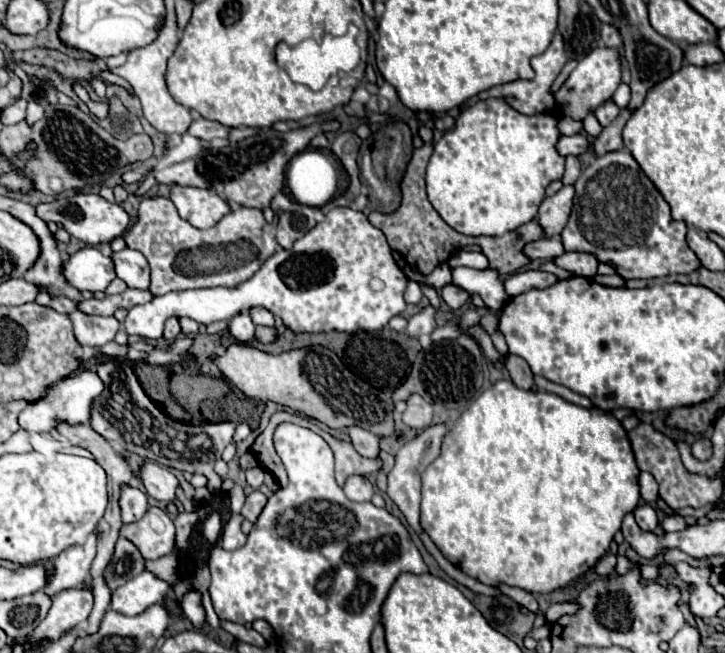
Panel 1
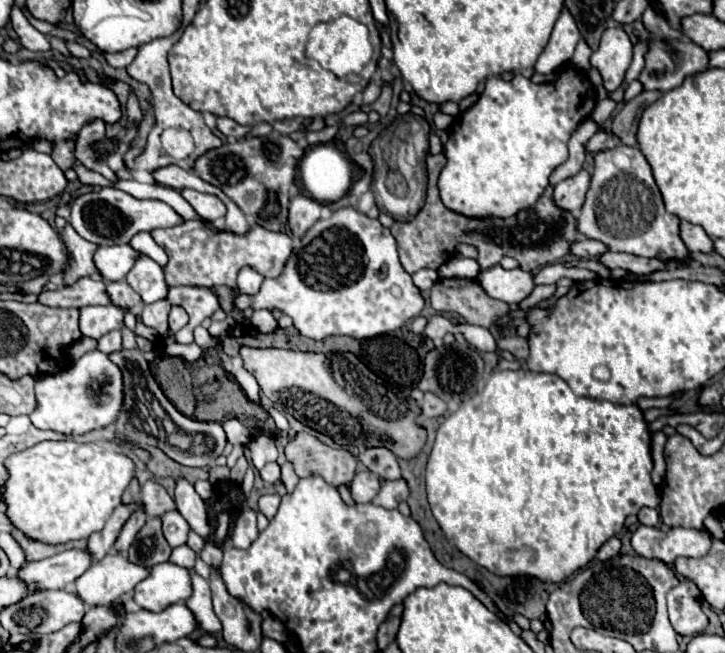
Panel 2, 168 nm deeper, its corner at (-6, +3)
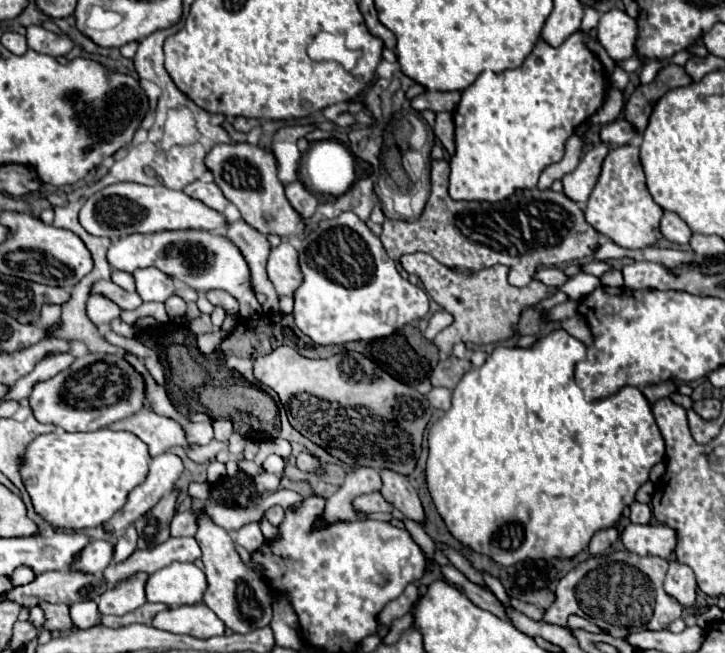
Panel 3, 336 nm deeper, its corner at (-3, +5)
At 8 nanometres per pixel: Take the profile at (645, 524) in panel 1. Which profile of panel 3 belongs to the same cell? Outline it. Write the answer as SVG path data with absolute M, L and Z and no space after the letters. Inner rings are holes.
M635 502L631 504L631 522L633 524L649 524L651 520L651 508L647 504Z

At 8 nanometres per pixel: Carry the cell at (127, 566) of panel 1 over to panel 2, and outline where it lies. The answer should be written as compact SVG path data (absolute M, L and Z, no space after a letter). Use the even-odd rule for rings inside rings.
M148 518L144 528L138 532L134 544L128 550L130 560L134 564L146 564L146 568L152 568L160 562L166 562L172 548L166 542L162 534L162 520L160 518Z

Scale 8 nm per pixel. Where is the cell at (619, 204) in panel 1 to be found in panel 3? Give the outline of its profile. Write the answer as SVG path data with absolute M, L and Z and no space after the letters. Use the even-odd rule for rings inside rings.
M629 144L611 148L603 160L601 176L589 196L585 220L599 234L607 236L623 248L647 248L661 238L659 218L663 218L663 208L657 206L649 194L645 172L639 160L639 148Z

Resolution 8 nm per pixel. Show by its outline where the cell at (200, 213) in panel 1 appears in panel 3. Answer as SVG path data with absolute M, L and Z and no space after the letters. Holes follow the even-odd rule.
M193 182L193 184L187 184L185 188L183 188L183 192L185 194L191 194L191 198L195 198L195 200L201 200L205 206L209 206L209 208L213 208L213 210L219 210L219 212L223 212L225 210L225 206L229 204L229 200L223 196L223 192L219 190L219 186L217 184L207 184L207 182Z

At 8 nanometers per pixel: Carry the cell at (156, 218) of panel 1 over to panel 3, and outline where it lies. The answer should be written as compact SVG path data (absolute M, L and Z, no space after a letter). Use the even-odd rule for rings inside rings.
M283 240L277 248L271 248L267 258L267 276L277 294L285 296L293 296L295 288L301 284L303 274L297 266L297 250L289 240Z

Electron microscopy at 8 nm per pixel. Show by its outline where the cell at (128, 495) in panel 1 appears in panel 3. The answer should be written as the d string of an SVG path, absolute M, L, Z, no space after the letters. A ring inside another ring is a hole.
M129 526L123 536L115 538L113 562L121 562L121 560L129 558L135 552L135 548L137 548L137 530L135 530L135 526Z

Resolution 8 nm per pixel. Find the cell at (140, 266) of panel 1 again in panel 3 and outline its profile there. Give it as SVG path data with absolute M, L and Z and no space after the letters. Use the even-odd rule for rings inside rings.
M153 266L143 268L143 270L135 270L133 278L135 278L137 294L141 296L143 302L151 302L151 300L165 302L175 292L173 278L169 278L161 270L155 270Z

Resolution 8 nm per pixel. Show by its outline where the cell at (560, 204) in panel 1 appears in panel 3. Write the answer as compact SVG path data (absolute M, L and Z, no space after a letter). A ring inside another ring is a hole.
M597 144L593 150L589 150L579 166L563 176L563 194L567 194L573 202L585 202L599 178L601 172L601 162L605 154L609 152L607 144Z

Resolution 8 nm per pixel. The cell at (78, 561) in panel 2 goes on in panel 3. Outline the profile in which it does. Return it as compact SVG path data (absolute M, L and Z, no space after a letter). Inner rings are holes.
M91 540L79 558L71 562L73 570L83 570L85 574L101 574L101 570L111 562L113 544L107 540Z

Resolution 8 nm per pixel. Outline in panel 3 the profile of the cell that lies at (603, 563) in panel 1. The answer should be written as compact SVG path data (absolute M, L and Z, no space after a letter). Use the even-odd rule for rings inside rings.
M607 528L607 530L597 532L597 534L593 536L591 544L589 544L589 552L591 552L591 556L599 556L599 554L603 554L603 552L605 552L617 538L619 538L619 534L617 534L615 528Z

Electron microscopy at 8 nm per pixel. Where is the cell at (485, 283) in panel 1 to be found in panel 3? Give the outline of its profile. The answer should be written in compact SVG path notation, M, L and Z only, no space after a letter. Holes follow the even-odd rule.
M541 268L533 274L533 280L543 282L545 286L561 286L567 282L567 276L559 268Z

